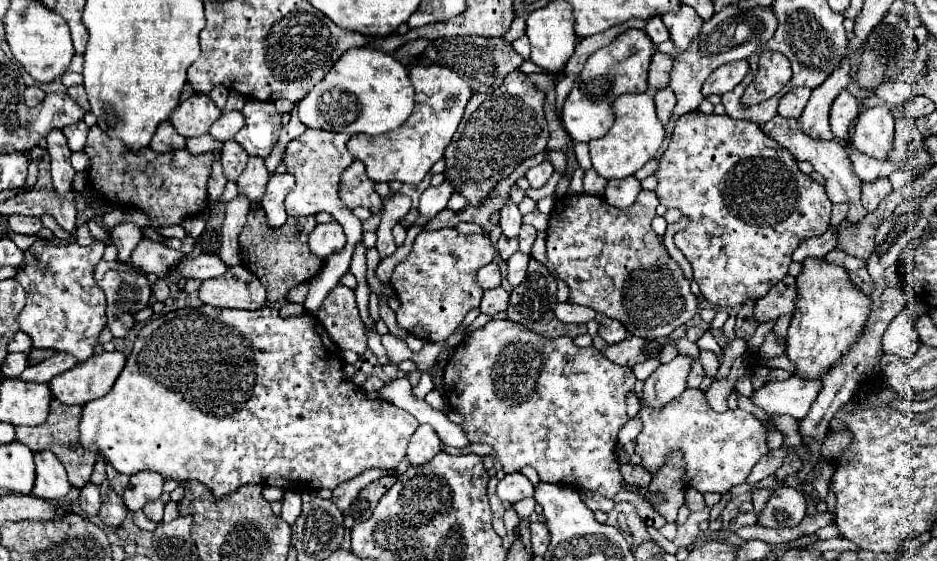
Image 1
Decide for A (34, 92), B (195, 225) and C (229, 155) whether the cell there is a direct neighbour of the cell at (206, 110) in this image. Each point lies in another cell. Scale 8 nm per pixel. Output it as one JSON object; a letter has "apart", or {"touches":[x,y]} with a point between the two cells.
{"A":"apart","B":"apart","C":"apart"}

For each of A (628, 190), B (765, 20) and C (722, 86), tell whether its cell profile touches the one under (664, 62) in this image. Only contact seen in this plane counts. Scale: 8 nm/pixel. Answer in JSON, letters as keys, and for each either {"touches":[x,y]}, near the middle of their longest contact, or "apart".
{"A":"apart","B":{"touches":[670,71]},"C":"apart"}

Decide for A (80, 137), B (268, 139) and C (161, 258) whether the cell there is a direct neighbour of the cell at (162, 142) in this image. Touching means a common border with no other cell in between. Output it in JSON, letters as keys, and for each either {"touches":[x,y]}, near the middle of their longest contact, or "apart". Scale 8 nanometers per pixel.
{"A":"apart","B":"apart","C":"apart"}

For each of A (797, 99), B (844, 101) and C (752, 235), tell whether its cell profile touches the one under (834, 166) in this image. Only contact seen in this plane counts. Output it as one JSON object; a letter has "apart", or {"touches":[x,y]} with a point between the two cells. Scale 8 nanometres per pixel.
{"A":{"touches":[787,117]},"B":{"touches":[839,140]},"C":{"touches":[780,144]}}

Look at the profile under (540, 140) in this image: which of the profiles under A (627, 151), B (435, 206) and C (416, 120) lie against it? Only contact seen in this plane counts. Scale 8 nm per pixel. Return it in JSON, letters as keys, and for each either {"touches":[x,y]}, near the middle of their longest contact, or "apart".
{"A":"apart","B":{"touches":[453,183]},"C":{"touches":[457,126]}}

